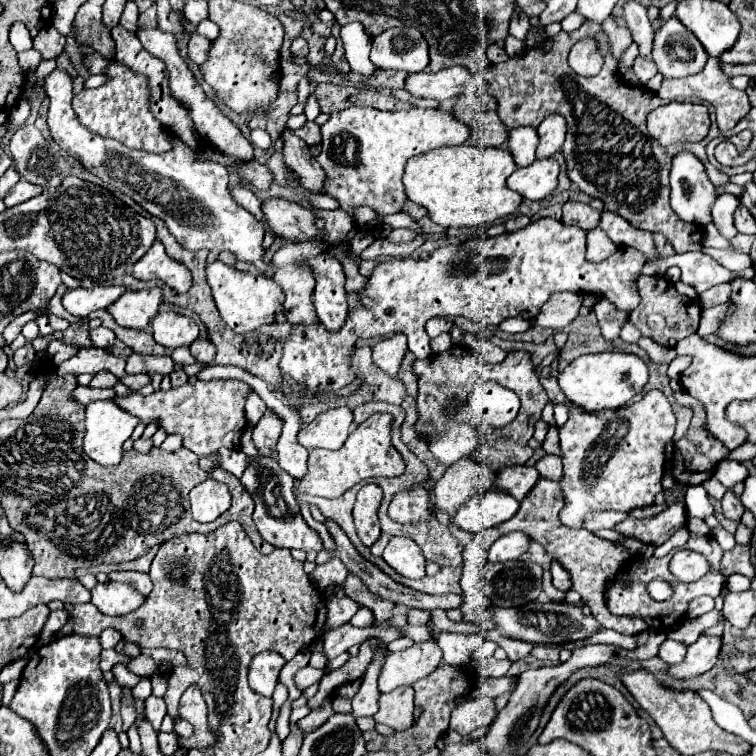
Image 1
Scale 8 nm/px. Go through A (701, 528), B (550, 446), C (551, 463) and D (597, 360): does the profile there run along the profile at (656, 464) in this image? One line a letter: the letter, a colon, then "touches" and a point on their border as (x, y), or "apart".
A: apart
B: touches (559, 442)
C: touches (562, 469)
D: touches (596, 411)

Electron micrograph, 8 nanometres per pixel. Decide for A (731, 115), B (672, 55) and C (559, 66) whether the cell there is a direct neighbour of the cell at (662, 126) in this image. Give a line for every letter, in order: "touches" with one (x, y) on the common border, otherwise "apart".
A: touches (679, 100)
B: apart
C: touches (651, 135)

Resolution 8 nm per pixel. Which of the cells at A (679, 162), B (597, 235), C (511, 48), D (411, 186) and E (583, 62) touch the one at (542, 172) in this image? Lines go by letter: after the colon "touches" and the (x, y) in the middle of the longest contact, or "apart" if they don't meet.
A: apart
B: apart
C: apart
D: touches (512, 189)
E: apart

